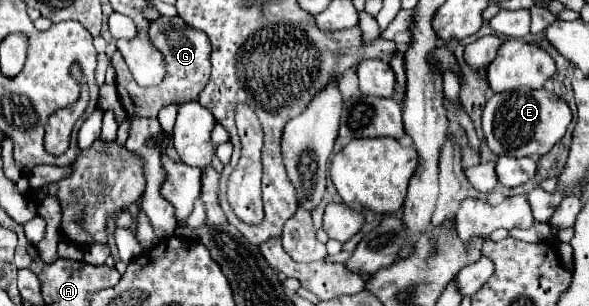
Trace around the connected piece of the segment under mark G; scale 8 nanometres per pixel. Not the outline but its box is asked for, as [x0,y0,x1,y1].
[111,17,211,117]

